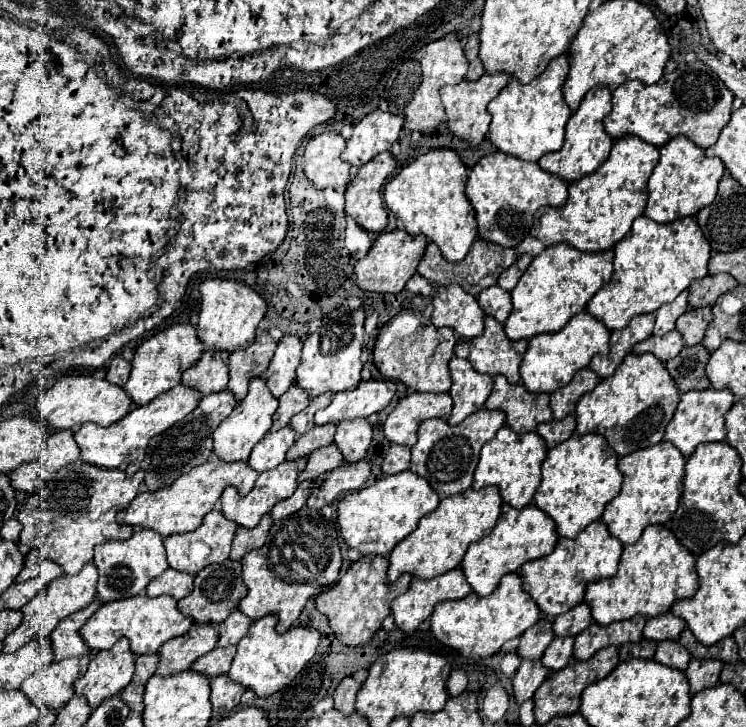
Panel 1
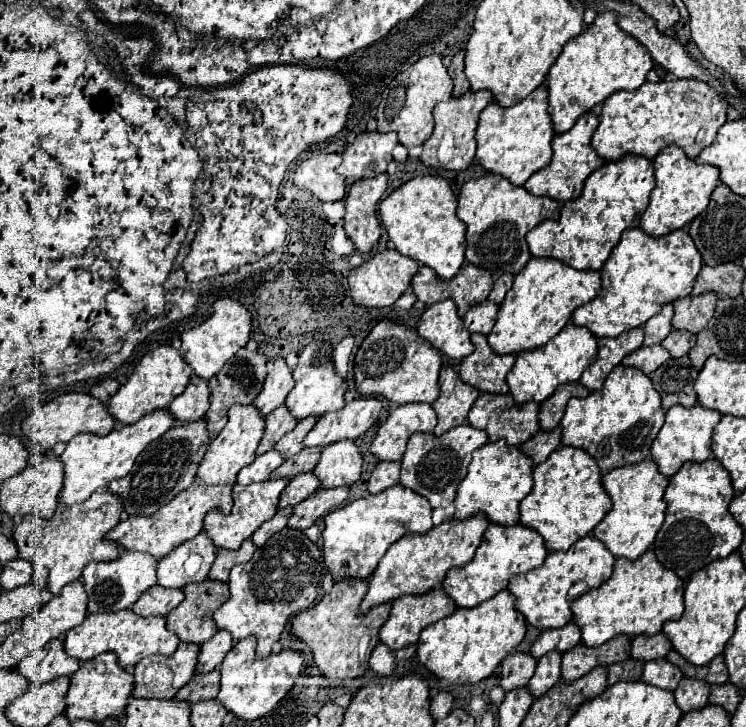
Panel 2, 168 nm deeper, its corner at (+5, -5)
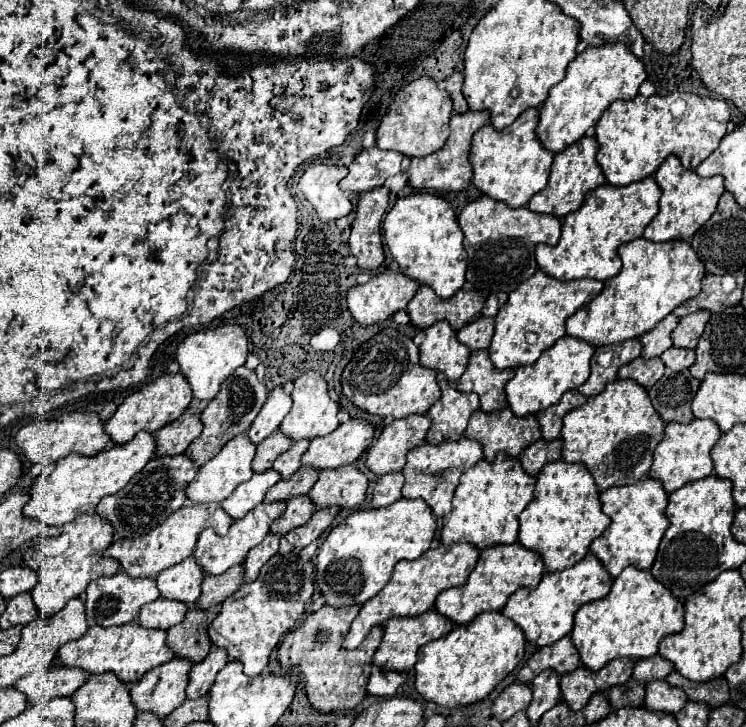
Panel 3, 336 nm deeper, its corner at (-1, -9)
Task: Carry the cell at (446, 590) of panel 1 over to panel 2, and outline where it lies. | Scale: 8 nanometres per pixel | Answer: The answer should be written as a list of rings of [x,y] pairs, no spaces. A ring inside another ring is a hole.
[[[434,588],[434,590],[430,590],[428,594],[422,594],[422,596],[400,596],[392,602],[390,616],[380,630],[380,642],[386,644],[392,652],[406,648],[406,646],[412,646],[412,644],[418,642],[418,636],[426,626],[438,622],[440,618],[450,616],[454,610],[456,610],[454,602],[450,602],[450,598],[446,596],[446,592],[442,588]]]

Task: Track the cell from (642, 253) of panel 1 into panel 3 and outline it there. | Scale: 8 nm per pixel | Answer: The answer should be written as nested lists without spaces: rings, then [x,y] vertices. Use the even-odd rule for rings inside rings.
[[[636,238],[632,242],[626,242],[618,250],[624,266],[618,276],[604,282],[604,290],[586,306],[582,306],[574,316],[566,320],[566,334],[586,340],[592,346],[614,346],[628,338],[640,338],[644,332],[650,332],[656,322],[660,322],[664,316],[668,316],[676,306],[682,302],[694,298],[700,292],[700,282],[706,276],[706,268],[692,250],[688,242],[650,242],[646,238]]]

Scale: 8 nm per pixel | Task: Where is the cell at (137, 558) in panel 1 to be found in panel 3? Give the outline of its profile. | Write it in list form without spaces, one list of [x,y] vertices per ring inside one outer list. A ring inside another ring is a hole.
[[[120,570],[118,574],[112,574],[108,578],[100,576],[96,580],[92,580],[86,588],[86,616],[92,624],[98,626],[114,626],[114,624],[128,624],[134,622],[134,618],[138,616],[140,608],[148,602],[154,602],[156,598],[160,598],[158,594],[158,586],[154,578],[128,578],[128,574],[124,574],[124,570]]]

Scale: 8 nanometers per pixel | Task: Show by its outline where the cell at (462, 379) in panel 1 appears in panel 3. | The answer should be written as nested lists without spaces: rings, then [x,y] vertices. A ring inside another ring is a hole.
[[[440,380],[442,396],[440,400],[426,412],[432,420],[432,428],[426,434],[428,444],[440,444],[442,440],[460,440],[468,426],[470,414],[480,408],[480,400],[476,394],[460,392],[448,384],[448,380]]]

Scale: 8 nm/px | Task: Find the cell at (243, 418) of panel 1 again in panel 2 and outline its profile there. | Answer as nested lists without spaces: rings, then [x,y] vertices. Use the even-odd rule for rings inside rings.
[[[252,404],[250,406],[232,406],[228,410],[228,422],[226,422],[224,430],[218,434],[218,438],[210,442],[204,460],[200,462],[200,466],[196,470],[196,478],[208,486],[218,486],[218,484],[234,486],[236,474],[250,462],[254,462],[256,446],[260,444],[264,426],[266,426],[266,422],[264,422],[262,414],[258,414],[258,410]]]

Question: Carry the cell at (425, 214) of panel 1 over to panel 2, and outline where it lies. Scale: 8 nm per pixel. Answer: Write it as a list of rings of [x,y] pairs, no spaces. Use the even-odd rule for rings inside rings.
[[[418,176],[402,184],[380,202],[380,220],[394,248],[404,256],[414,258],[422,266],[432,268],[438,278],[450,280],[462,268],[466,250],[466,228],[456,216],[456,196],[452,194],[450,184],[444,178]]]

